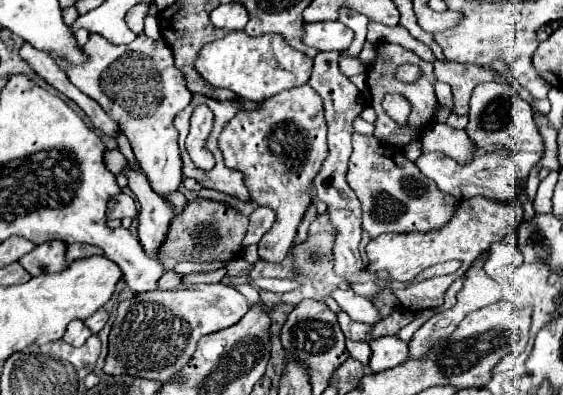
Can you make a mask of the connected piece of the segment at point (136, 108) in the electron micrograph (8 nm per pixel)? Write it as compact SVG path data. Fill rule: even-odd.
M90 34L84 52L90 56L84 66L64 66L64 62L60 62L60 66L72 84L96 100L112 118L116 118L116 122L120 122L120 126L124 126L124 134L128 134L134 156L146 172L152 190L170 204L166 194L178 192L184 176L178 132L172 126L172 118L188 106L192 96L182 72L174 66L172 50L162 38L154 42L146 34L140 34L128 46L116 46L100 34Z

